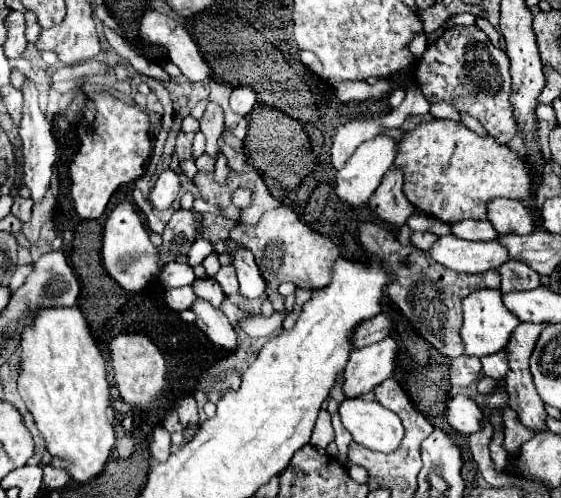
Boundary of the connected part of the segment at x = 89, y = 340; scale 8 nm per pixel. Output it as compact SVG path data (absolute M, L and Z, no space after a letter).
M78 308L40 310L34 324L24 328L20 348L22 372L18 376L18 392L46 440L46 450L52 458L68 462L66 472L72 480L90 482L104 470L116 436L106 416L110 404L106 362L84 314Z

